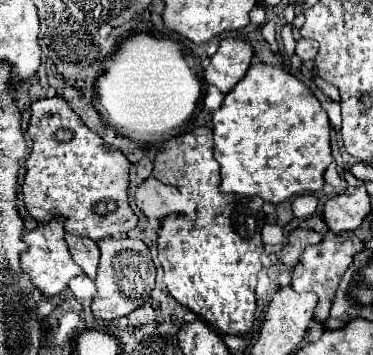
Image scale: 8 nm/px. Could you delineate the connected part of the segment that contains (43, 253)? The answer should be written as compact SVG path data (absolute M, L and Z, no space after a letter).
M56 217L50 223L32 229L30 233L24 235L24 241L26 241L28 249L26 249L26 253L20 255L20 267L24 269L24 273L28 273L32 277L32 283L46 297L54 297L54 295L62 293L68 287L68 281L82 273L82 269L72 261L72 257L68 253L68 245L64 241L64 219L62 217Z

